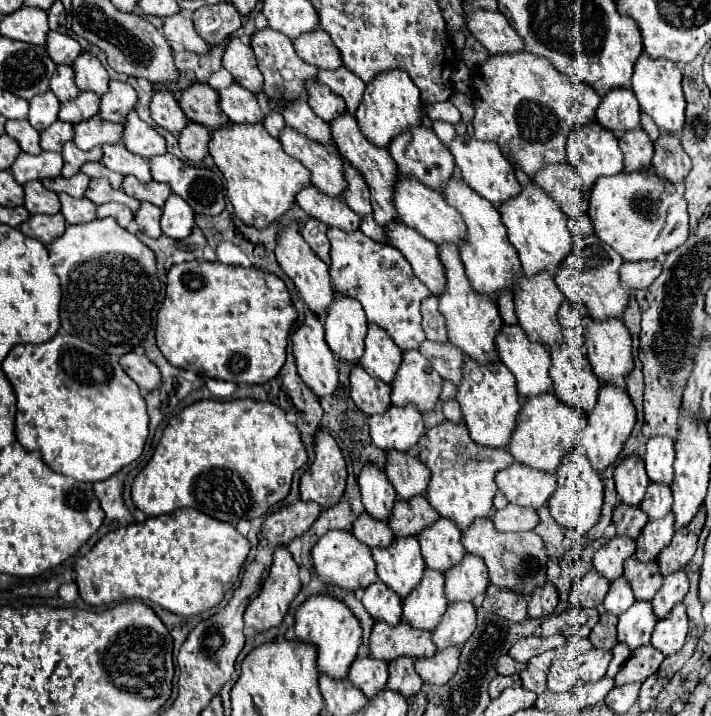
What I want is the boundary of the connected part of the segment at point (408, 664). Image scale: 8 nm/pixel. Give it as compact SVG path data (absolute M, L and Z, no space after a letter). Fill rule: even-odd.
M397 658L389 664L389 680L387 688L399 692L405 698L413 698L421 690L421 678L413 670L411 658Z

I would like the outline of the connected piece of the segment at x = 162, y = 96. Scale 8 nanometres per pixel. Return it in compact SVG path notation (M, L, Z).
M155 92L151 100L151 118L169 132L181 132L189 120L185 118L185 112L181 110L179 102L165 92Z

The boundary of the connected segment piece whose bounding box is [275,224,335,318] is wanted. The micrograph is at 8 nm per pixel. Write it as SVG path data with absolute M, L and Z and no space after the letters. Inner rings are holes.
M291 224L287 226L281 234L279 234L279 240L277 240L277 262L281 264L283 272L295 282L301 298L305 300L307 308L313 310L313 314L317 314L317 318L323 318L335 298L335 288L333 288L333 282L331 282L331 274L329 274L329 266L317 258L313 254L313 250L309 248L309 244L303 240L303 236L299 234L299 226L297 224Z

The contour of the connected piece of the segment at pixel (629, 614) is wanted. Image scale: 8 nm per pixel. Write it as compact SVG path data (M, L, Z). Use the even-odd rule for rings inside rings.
M635 602L625 614L619 616L617 624L617 640L627 644L633 652L639 646L647 646L651 642L655 618L651 610L651 602Z

